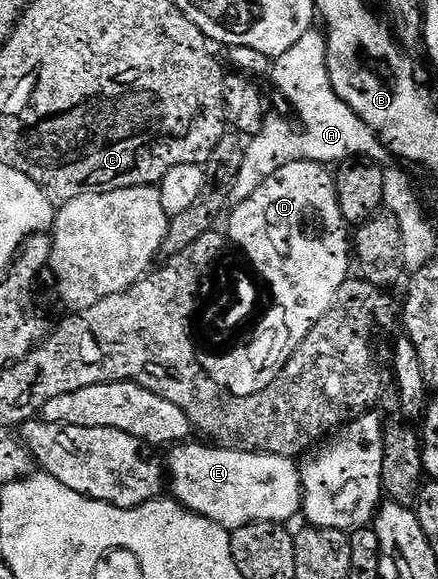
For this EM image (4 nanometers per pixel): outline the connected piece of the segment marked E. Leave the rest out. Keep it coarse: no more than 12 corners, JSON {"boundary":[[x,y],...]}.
{"boundary":[[184,442],[169,488],[228,530],[286,525],[292,457]]}

